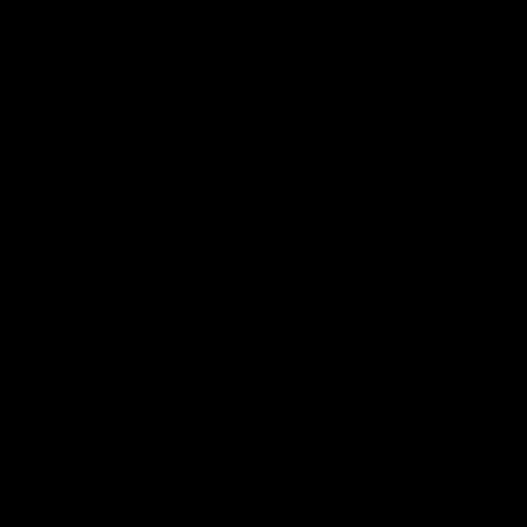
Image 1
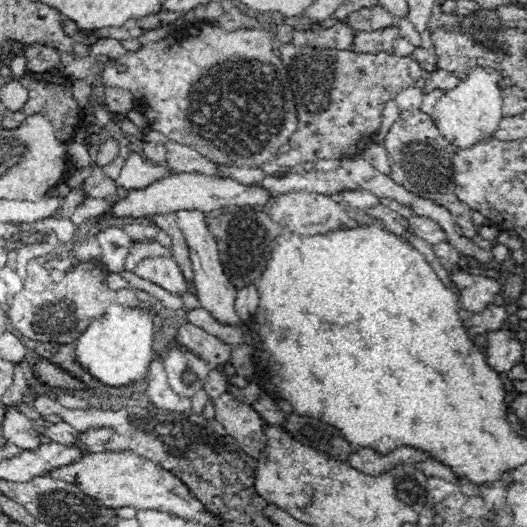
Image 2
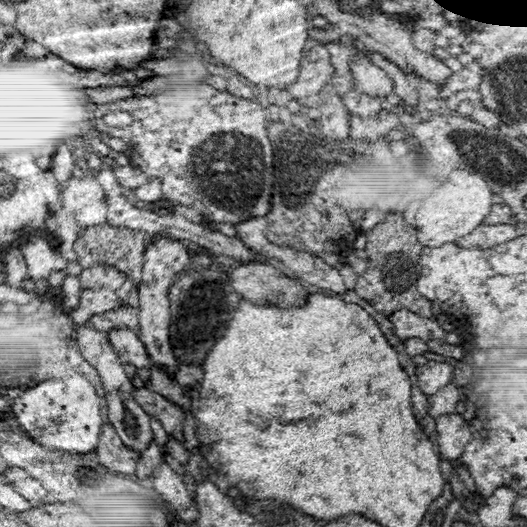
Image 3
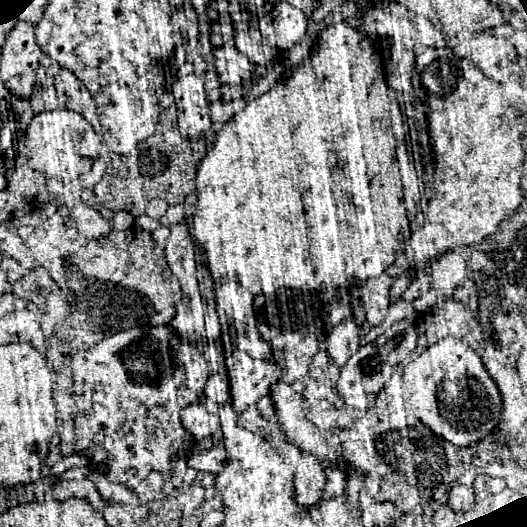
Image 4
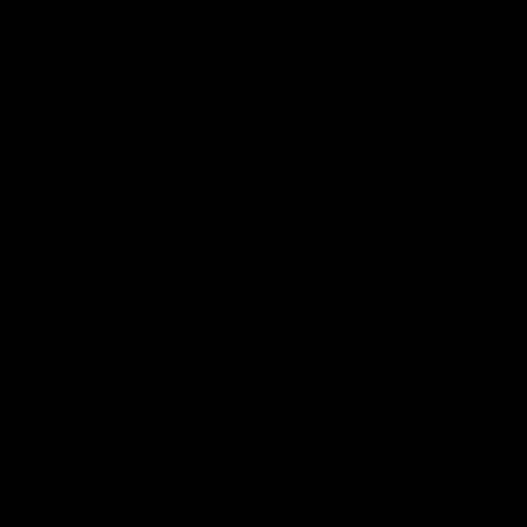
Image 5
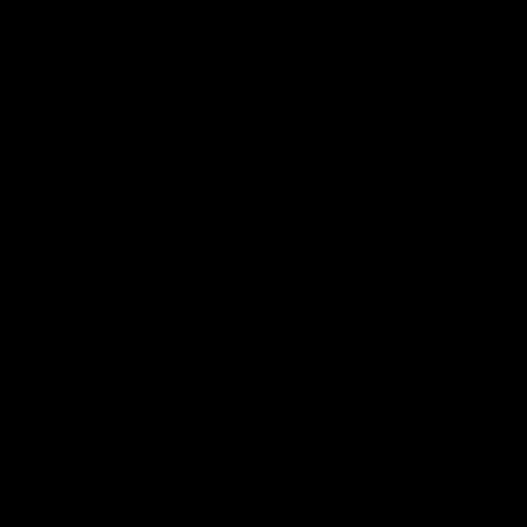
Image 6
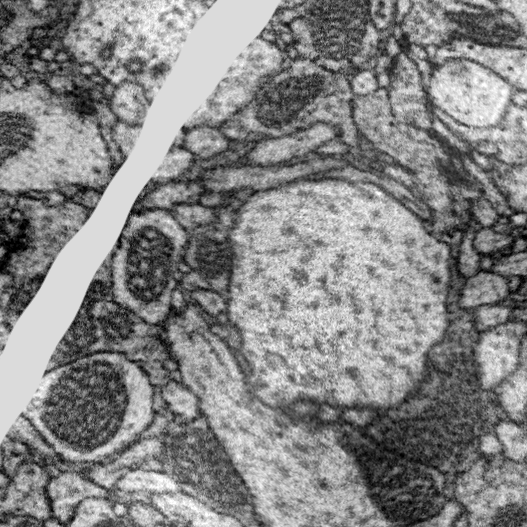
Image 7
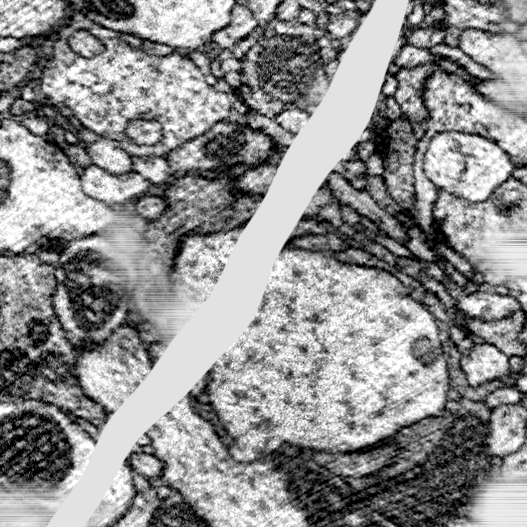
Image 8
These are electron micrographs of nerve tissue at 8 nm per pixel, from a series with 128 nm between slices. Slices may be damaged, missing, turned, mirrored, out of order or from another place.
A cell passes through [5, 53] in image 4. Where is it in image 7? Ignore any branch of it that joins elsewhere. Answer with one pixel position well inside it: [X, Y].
[523, 70]

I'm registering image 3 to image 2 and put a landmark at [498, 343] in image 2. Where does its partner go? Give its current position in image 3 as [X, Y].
[447, 429]

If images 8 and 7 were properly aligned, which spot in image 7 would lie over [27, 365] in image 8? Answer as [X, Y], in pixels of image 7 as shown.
[91, 328]

